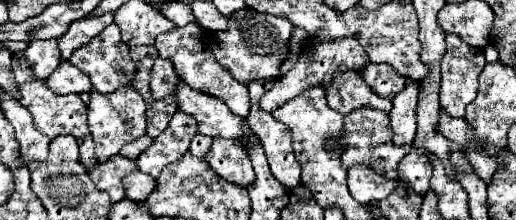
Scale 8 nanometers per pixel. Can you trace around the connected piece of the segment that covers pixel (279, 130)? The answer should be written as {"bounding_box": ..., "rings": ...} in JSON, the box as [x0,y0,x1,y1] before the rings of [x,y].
{"bounding_box":[247,82,301,188],"rings":[[[263,82],[249,84],[248,91],[253,99],[250,99],[251,109],[247,120],[253,128],[253,132],[261,138],[261,144],[267,152],[273,176],[283,186],[295,188],[301,182],[301,164],[297,164],[297,158],[293,154],[289,128],[285,128],[285,124],[275,124],[275,120],[267,112],[261,112],[261,108],[259,108],[259,100],[267,88],[269,86]]]}

